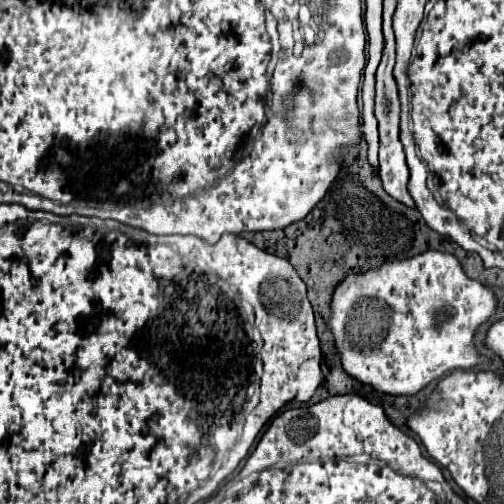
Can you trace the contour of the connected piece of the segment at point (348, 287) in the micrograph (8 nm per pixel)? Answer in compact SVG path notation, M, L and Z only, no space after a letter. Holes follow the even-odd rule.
M429 250L411 260L383 264L367 274L349 274L337 286L331 300L333 314L329 318L329 328L335 336L341 364L349 376L385 394L411 396L423 390L429 382L439 380L453 370L469 370L483 362L473 348L473 336L479 324L495 312L495 306L497 298L493 298L489 288L467 278L457 258ZM441 310L445 310L445 324L437 326L435 316Z

